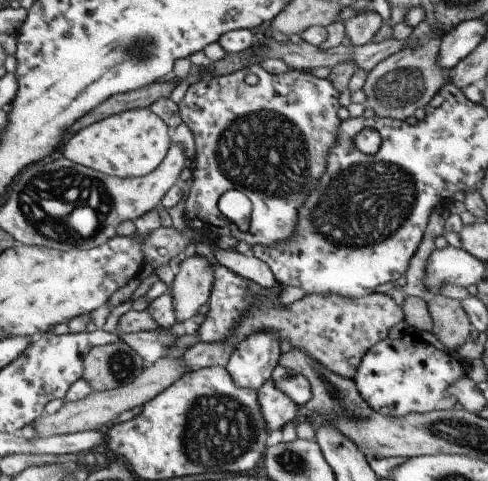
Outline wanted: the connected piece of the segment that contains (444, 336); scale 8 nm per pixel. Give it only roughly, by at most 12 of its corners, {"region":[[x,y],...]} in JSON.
{"region":[[457,299],[428,301],[432,332],[458,349],[470,334],[468,314]]}

